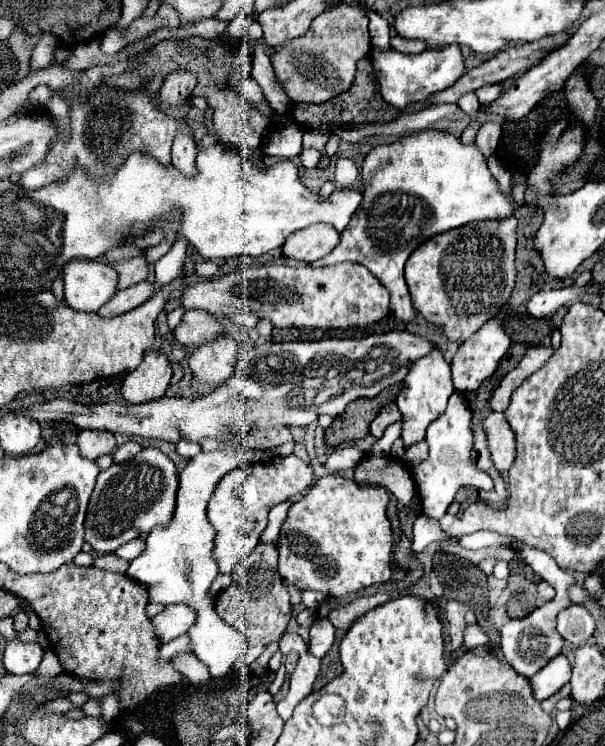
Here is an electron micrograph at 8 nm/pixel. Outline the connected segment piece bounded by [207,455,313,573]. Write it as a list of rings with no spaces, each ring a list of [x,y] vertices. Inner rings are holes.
[[[289,455],[289,457],[275,457],[275,459],[271,459],[271,461],[263,461],[263,463],[257,463],[257,465],[243,465],[243,467],[233,469],[231,473],[227,473],[227,475],[219,481],[219,485],[217,485],[217,489],[215,489],[213,497],[211,497],[211,501],[209,501],[209,505],[207,505],[209,523],[211,523],[211,525],[215,527],[215,531],[217,531],[217,535],[215,535],[215,545],[213,545],[213,559],[217,561],[219,573],[231,573],[233,567],[235,567],[239,561],[243,561],[243,559],[255,549],[255,545],[259,543],[261,533],[263,533],[263,529],[267,527],[267,513],[269,513],[275,505],[279,505],[281,501],[287,501],[289,497],[293,497],[293,495],[305,491],[305,489],[311,485],[311,481],[313,481],[313,469],[311,469],[311,465],[305,463],[303,459],[295,457],[295,455]]]

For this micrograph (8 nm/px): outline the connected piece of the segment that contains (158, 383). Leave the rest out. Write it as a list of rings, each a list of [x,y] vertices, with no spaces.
[[[153,349],[145,353],[141,365],[131,371],[123,385],[121,393],[127,399],[127,403],[147,403],[153,399],[159,399],[165,395],[165,389],[171,381],[171,365],[163,351]]]

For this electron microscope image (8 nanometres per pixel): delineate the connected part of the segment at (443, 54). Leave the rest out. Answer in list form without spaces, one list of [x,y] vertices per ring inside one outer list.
[[[449,45],[445,49],[425,49],[417,55],[401,53],[401,51],[395,51],[393,47],[389,47],[389,49],[373,47],[371,63],[375,69],[375,77],[379,81],[379,91],[381,91],[383,99],[397,109],[403,109],[415,101],[423,101],[431,93],[451,87],[465,71],[459,45]]]

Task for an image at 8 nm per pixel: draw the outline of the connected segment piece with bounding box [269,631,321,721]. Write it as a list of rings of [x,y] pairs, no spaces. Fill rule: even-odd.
[[[287,631],[281,635],[279,639],[279,649],[283,653],[283,661],[281,661],[281,667],[275,675],[275,681],[269,685],[269,693],[275,701],[275,709],[279,713],[279,717],[283,721],[287,721],[293,713],[293,709],[297,707],[299,701],[303,701],[311,691],[313,691],[313,683],[315,683],[315,677],[319,673],[319,667],[321,667],[321,659],[311,655],[309,651],[309,645],[301,639],[299,633],[293,633],[293,631]]]

